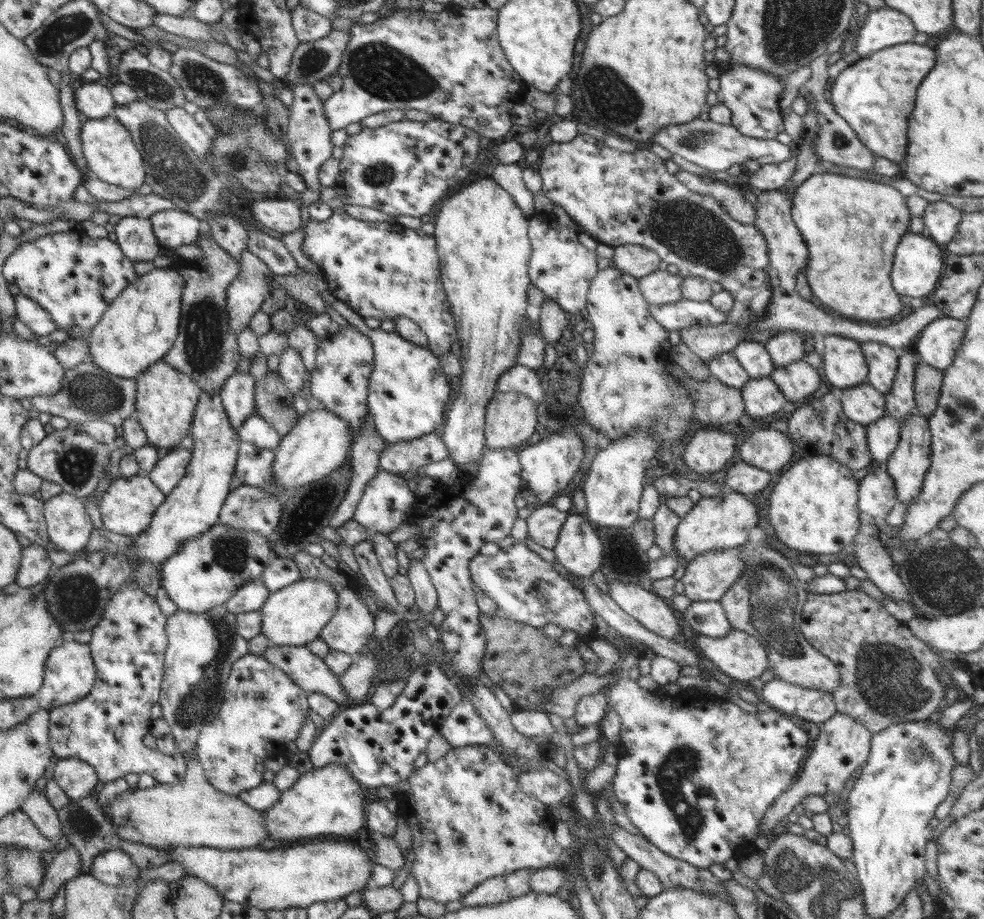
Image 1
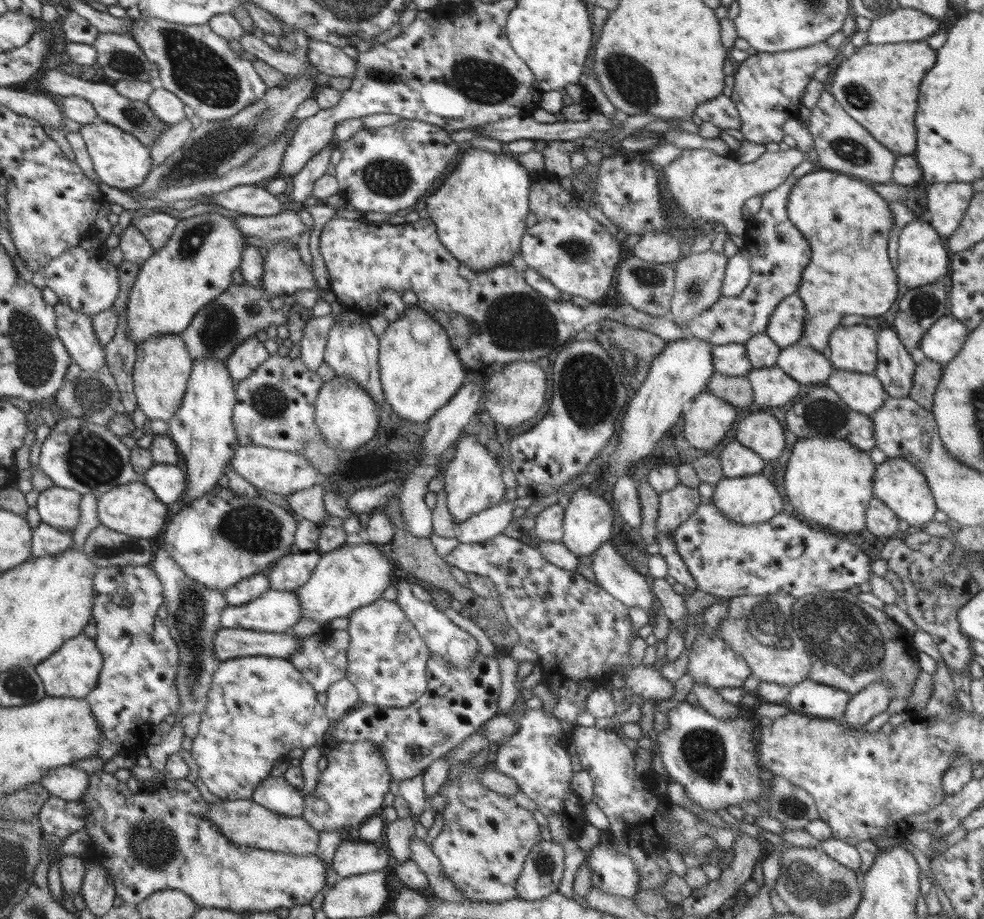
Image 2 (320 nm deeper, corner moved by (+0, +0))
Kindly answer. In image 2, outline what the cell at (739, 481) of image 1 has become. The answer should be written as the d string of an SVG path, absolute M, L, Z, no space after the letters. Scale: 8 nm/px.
M737 441L730 442L722 450L718 460L726 478L744 478L758 474L764 468L765 462L758 454Z

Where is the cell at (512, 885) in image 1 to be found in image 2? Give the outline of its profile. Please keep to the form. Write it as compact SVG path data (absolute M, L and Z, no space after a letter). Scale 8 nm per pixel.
M542 839L526 855L521 875L515 884L518 898L535 901L558 891L564 869L563 846Z

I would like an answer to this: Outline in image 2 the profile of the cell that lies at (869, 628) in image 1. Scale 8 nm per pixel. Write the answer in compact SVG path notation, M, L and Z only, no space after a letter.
M846 591L826 592L807 595L796 599L792 605L792 628L805 642L805 649L810 655L811 669L807 678L821 685L836 687L848 691L852 696L866 688L871 682L882 681L891 686L891 700L911 696L912 687L920 672L919 650L914 648L912 634L903 629L882 610L878 610L858 596Z

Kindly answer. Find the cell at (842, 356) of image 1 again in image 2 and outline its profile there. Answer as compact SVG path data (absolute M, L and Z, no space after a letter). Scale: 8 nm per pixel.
M838 325L828 341L829 361L834 369L875 374L877 330L867 325Z

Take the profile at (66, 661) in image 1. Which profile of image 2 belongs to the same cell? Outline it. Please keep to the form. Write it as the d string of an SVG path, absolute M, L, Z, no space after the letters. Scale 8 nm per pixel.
M83 632L69 639L52 655L35 666L35 671L44 683L45 691L53 697L70 696L84 699L96 688L100 671L103 667L102 653L98 650L93 639Z

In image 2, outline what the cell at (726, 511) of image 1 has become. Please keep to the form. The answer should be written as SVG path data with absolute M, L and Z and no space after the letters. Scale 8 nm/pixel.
M752 474L744 478L721 479L714 488L714 495L711 498L714 508L728 520L742 524L742 526L756 525L760 522L772 520L776 514L787 510L782 504L782 498L774 484L764 474Z

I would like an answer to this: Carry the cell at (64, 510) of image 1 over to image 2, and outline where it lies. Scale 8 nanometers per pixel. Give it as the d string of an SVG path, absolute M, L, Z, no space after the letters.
M52 486L38 496L36 510L42 522L63 531L72 531L80 522L81 494Z

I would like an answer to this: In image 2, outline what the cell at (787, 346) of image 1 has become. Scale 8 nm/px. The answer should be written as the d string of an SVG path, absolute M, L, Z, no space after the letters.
M797 292L785 296L769 318L765 333L781 349L802 341L806 313L804 301Z

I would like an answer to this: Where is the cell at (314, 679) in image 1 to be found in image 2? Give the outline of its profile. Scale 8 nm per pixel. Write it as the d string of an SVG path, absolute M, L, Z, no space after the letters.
M220 627L213 640L213 654L220 661L245 655L264 655L289 660L289 656L300 647L299 637L291 631L258 632Z

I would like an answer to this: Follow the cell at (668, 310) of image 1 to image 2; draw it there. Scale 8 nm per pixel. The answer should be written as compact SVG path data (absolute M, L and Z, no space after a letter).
M806 158L780 186L761 196L760 211L746 219L749 231L745 235L744 248L750 256L749 283L739 295L721 296L708 310L689 320L687 329L692 335L711 345L744 345L753 334L764 333L778 303L785 296L797 292L802 271L809 264L812 252L808 239L790 222L787 204L790 191L798 179L816 168L816 162Z

